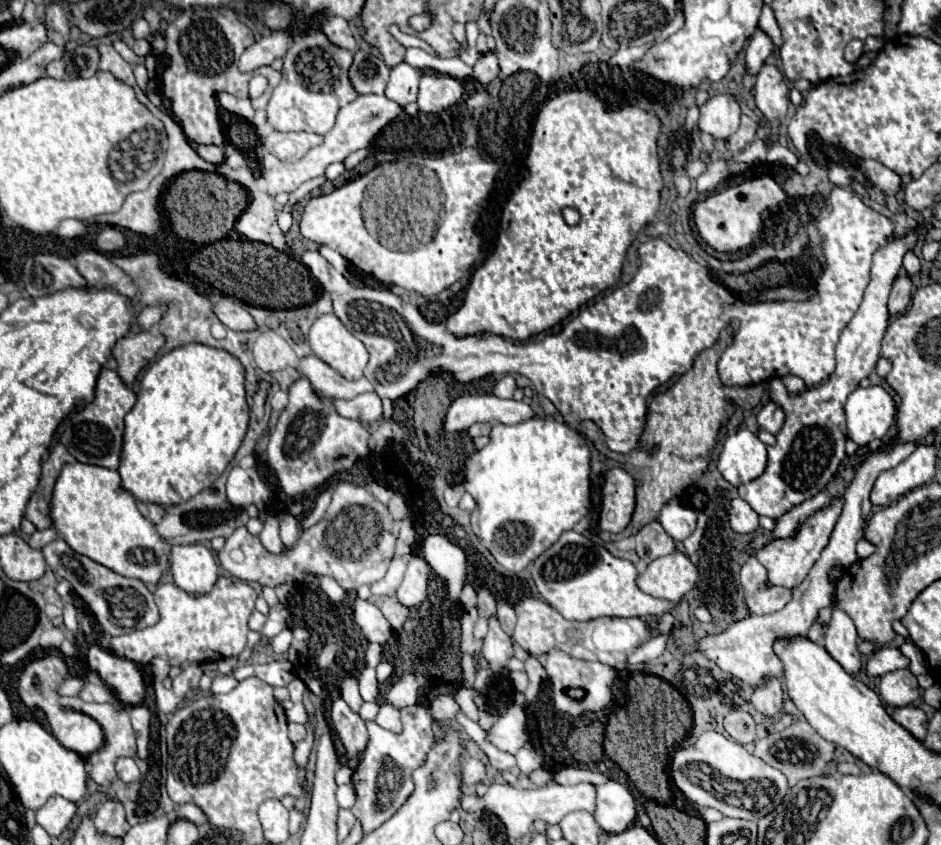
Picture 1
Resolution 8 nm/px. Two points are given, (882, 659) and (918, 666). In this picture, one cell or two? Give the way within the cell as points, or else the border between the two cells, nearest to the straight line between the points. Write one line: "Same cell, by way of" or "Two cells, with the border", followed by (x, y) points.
Two cells, with the border (900, 648), (901, 652), (903, 652), (903, 654), (907, 656), (907, 658), (909, 658), (910, 660), (910, 669)

